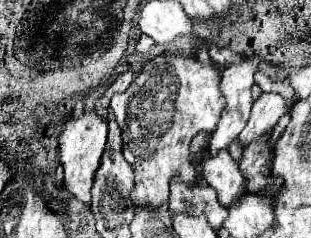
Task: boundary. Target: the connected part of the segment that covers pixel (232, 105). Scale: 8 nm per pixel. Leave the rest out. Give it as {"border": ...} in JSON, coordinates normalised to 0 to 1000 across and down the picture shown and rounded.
{"border":[[[788,244],[781,261],[723,286],[717,336],[711,336],[711,378],[730,412],[730,437],[723,437],[723,454],[711,471],[711,504],[685,555],[678,639],[730,622],[743,605],[743,588],[788,538],[807,445],[814,445],[807,361],[820,353],[814,311],[820,311],[826,269],[833,269],[826,244]]]}

